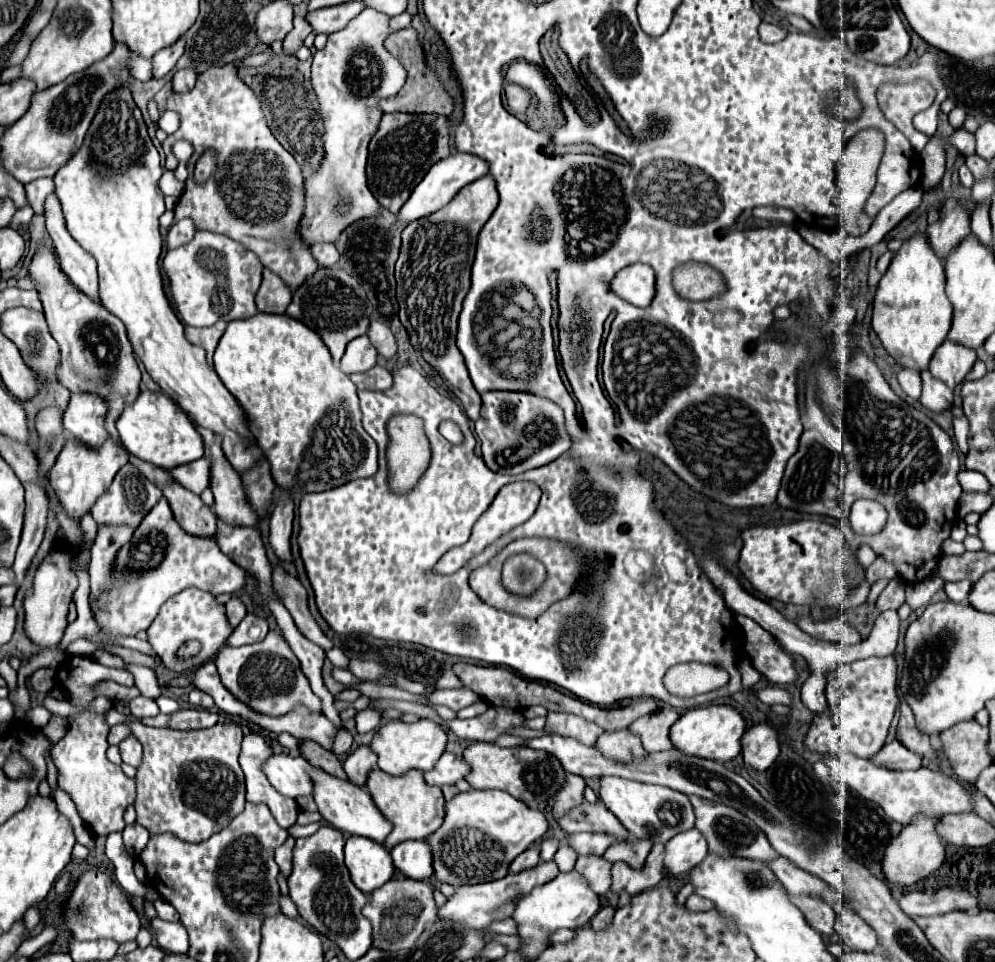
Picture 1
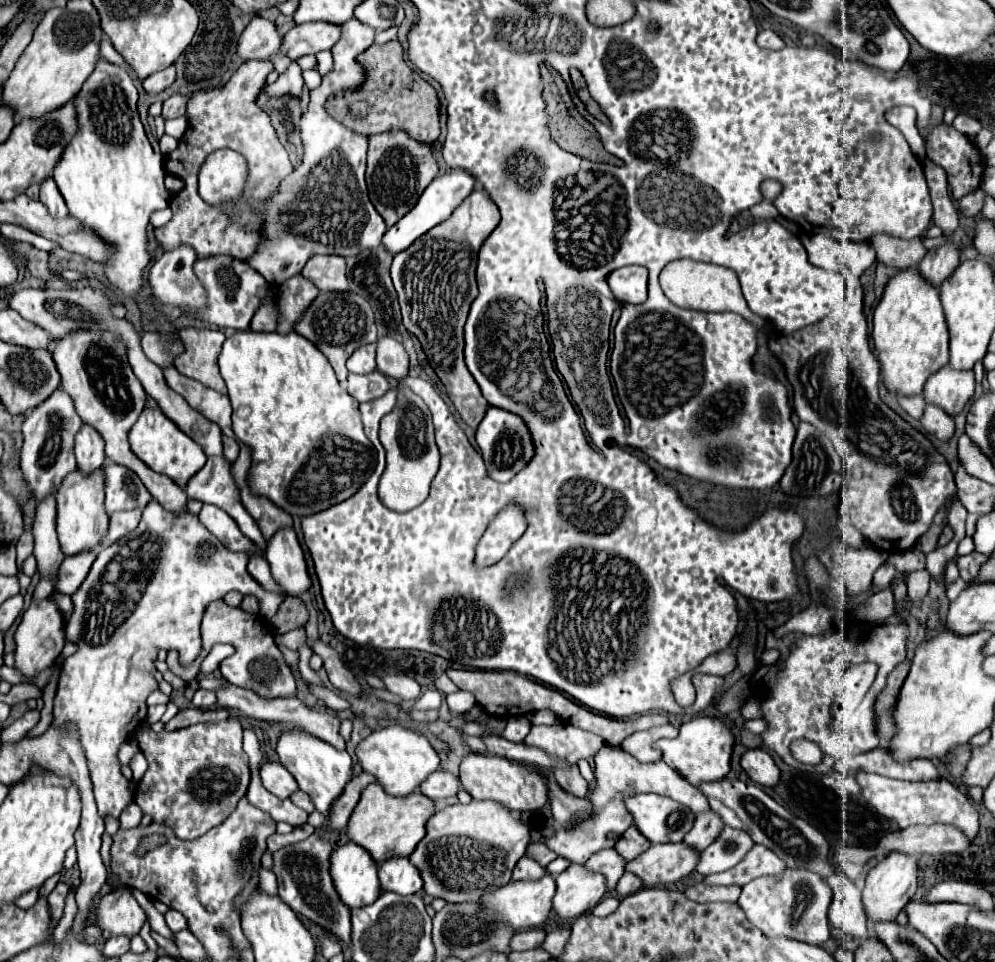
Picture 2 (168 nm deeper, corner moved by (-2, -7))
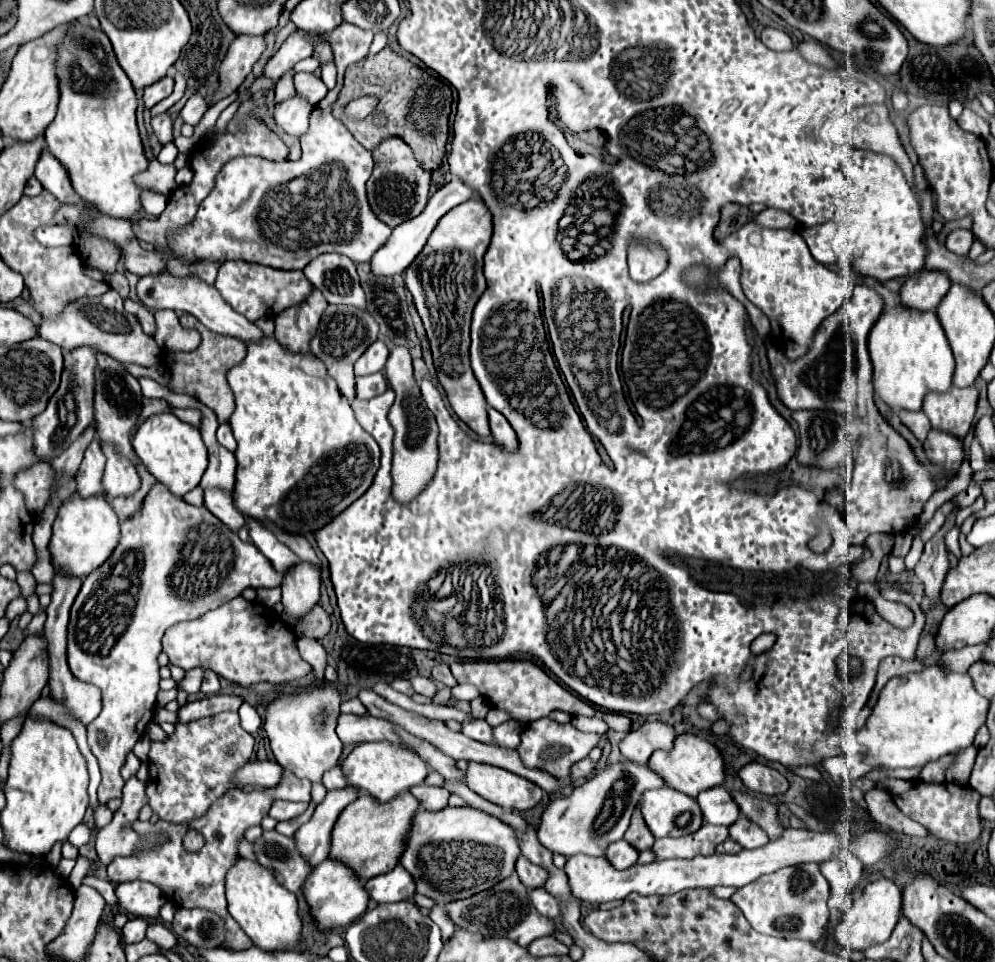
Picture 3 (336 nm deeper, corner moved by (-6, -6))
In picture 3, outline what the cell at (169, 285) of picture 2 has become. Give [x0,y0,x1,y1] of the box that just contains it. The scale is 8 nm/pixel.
[136,272,264,342]

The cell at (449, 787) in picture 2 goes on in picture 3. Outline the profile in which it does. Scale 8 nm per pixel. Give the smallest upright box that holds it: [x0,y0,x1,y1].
[410,786,450,810]

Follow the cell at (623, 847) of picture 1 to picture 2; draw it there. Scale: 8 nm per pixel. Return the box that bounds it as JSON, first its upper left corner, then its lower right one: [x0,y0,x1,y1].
[616,825,652,861]

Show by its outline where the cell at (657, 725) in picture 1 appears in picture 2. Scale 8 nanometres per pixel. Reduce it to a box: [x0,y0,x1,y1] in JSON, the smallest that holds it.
[622,725,678,763]

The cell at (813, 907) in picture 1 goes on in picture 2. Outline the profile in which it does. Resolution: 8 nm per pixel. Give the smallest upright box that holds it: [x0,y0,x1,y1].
[738,869,832,945]

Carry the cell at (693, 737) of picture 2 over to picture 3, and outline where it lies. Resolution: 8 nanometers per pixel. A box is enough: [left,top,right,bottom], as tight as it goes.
[648,734,724,798]

